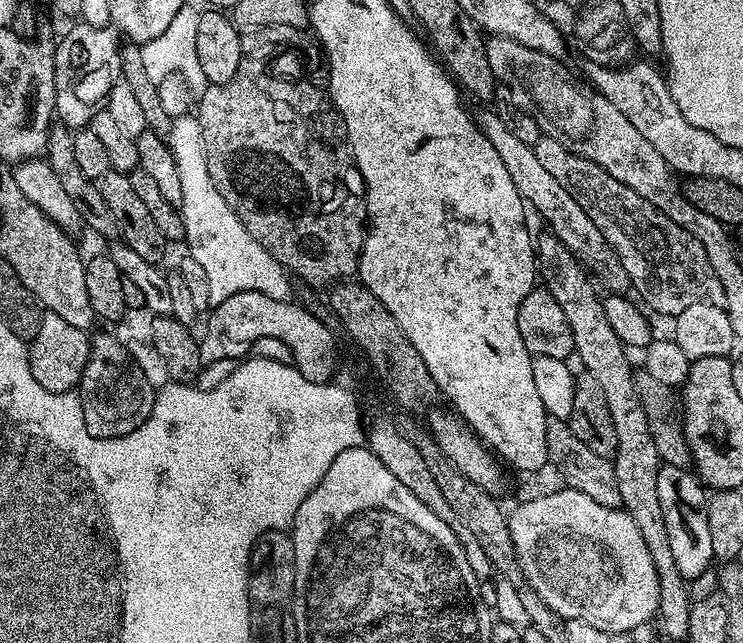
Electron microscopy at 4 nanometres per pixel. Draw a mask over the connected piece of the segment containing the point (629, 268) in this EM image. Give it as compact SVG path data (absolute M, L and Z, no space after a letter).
M541 135L534 147L542 167L570 190L574 202L578 202L578 206L590 214L590 222L602 230L626 270L629 285L634 292L636 288L637 294L654 311L675 318L686 306L694 306L694 302L723 305L722 283L714 274L698 238L675 225L660 208L646 202L646 198L634 194L630 186L612 178L602 166L571 152L562 142Z

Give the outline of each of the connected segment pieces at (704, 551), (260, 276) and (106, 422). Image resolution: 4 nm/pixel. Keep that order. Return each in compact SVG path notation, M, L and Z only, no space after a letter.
M661 463L658 470L658 503L662 505L662 518L666 521L666 538L670 538L670 550L674 554L674 562L680 573L684 575L685 581L693 582L692 580L698 579L711 564L714 564L705 508L706 489L688 468Z
M182 122L173 123L172 131L166 137L170 150L174 154L174 162L178 166L178 178L182 182L182 202L178 205L178 211L184 217L184 240L186 245L188 244L187 255L192 256L194 262L198 262L198 266L202 266L202 270L206 270L206 283L210 286L211 303L218 305L226 301L230 295L246 290L266 294L269 298L289 299L289 273L252 237L250 230L246 230L246 226L242 226L238 214L234 214L234 210L230 210L226 198L222 198L222 194L218 194L218 190L210 178L208 155L204 149L204 139L202 138L202 126L198 122L180 123Z
M100 332L91 337L90 354L78 385L78 395L89 434L99 440L113 440L138 430L138 426L150 418L156 392L132 359L125 341Z

